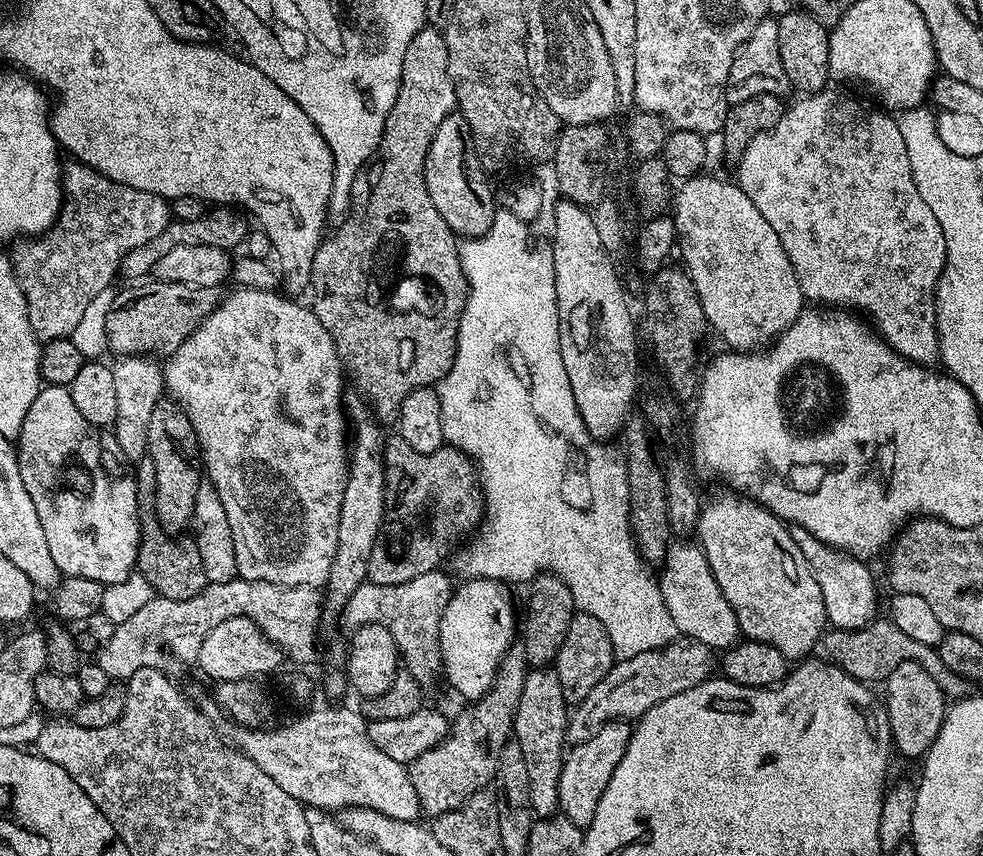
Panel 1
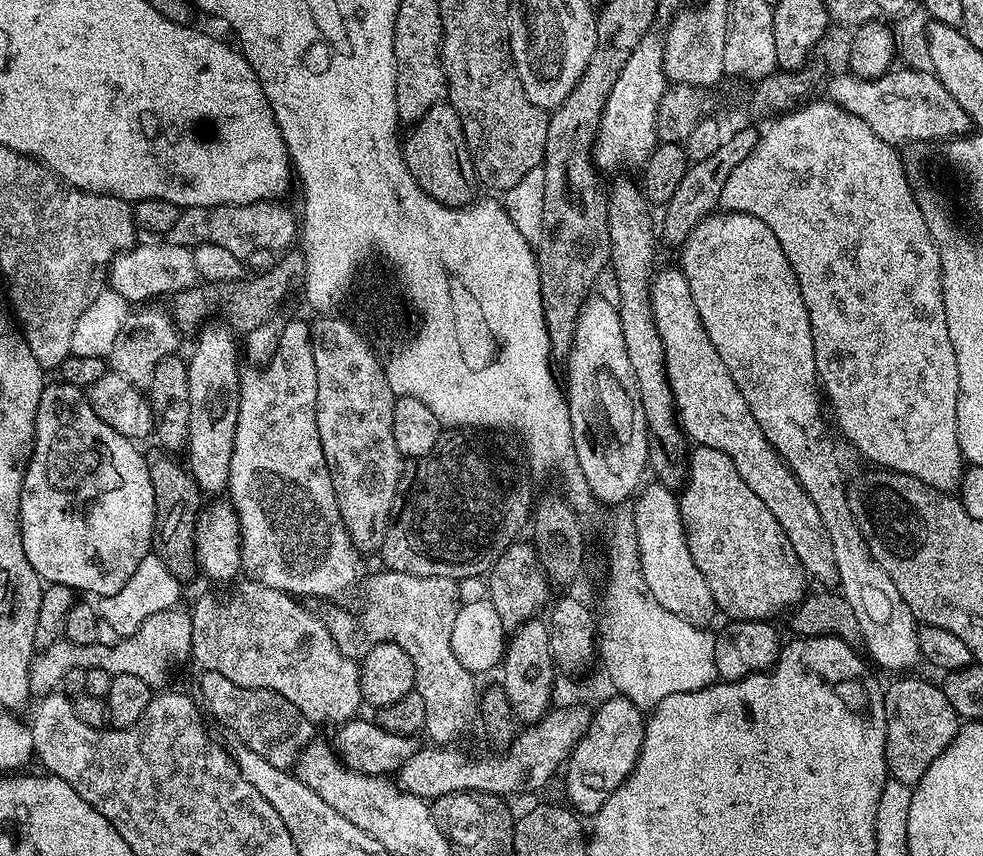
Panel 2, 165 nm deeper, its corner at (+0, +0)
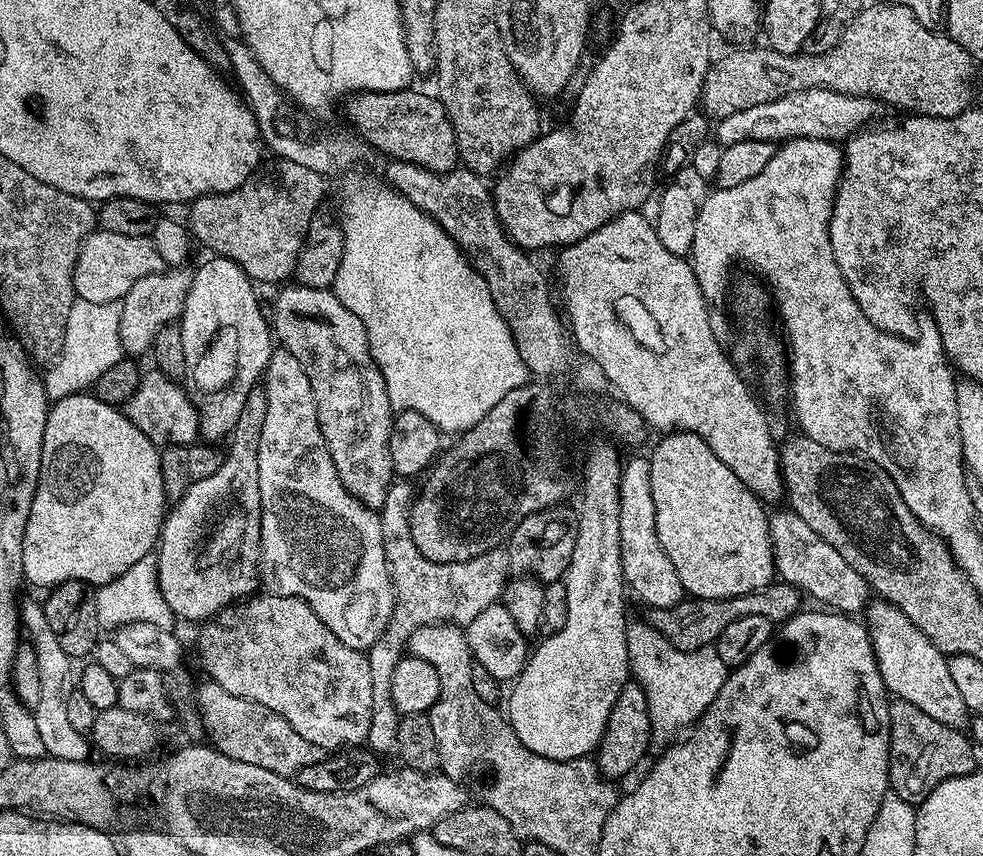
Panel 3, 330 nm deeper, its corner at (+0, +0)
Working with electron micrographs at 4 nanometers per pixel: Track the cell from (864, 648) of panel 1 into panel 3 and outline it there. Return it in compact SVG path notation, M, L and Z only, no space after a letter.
M773 582L758 590L750 590L750 594L742 594L734 598L721 600L697 600L685 598L679 604L669 608L648 608L647 623L657 628L678 650L697 652L699 648L715 645L716 639L738 618L766 618L773 626L779 626L801 611L802 593L793 584Z

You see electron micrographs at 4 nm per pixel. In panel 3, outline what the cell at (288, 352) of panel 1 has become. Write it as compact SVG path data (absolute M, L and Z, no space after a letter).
M277 347L268 363L267 375L272 376L270 383L270 399L266 406L266 422L262 422L262 438L258 446L258 490L260 491L260 580L269 593L274 596L293 596L295 600L306 602L314 614L325 624L346 646L367 650L382 638L392 611L396 605L396 589L392 579L388 577L388 563L382 546L382 526L380 517L375 511L365 508L364 503L350 494L346 486L342 486L342 478L338 478L338 470L334 470L334 462L330 458L330 450L322 438L322 430L318 426L318 410L314 406L314 390L310 390L310 378L306 378L306 370L302 370L302 362L294 358L285 348Z

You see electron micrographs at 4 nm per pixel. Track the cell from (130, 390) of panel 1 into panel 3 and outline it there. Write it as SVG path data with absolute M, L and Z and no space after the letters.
M172 266L163 272L155 272L146 278L138 278L134 286L124 295L120 304L120 321L118 322L118 332L122 338L122 346L125 353L132 358L140 358L140 355L151 353L152 343L158 334L168 324L176 324L184 314L186 306L186 294L192 285L193 269L188 266Z

